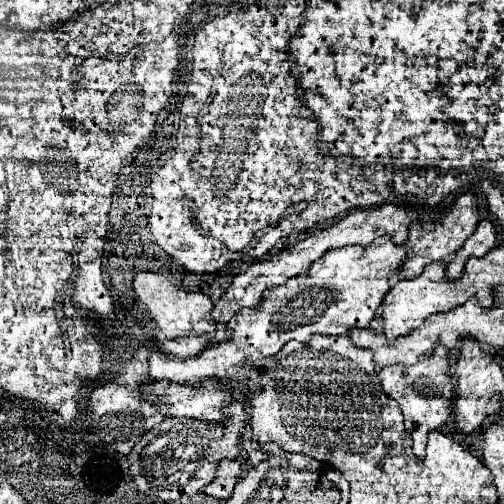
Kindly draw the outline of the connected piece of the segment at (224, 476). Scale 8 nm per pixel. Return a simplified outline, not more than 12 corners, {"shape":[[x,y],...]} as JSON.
{"shape":[[218,461],[216,477],[204,493],[228,499],[240,479],[240,463]]}

